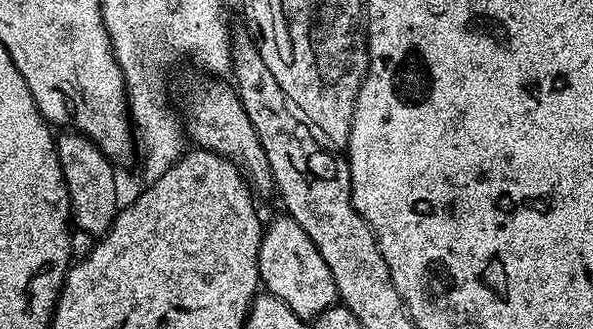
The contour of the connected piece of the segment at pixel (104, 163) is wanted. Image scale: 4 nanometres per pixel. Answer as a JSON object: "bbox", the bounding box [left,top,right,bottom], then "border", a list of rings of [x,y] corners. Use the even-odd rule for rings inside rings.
{"bbox":[56,130,118,238],"border":[[[64,130],[61,133],[56,136],[56,149],[58,162],[62,166],[62,178],[68,183],[68,201],[72,207],[71,223],[77,229],[99,238],[110,230],[118,211],[113,161],[102,154],[100,147],[81,132]]]}

